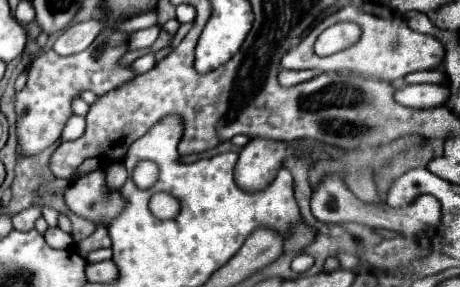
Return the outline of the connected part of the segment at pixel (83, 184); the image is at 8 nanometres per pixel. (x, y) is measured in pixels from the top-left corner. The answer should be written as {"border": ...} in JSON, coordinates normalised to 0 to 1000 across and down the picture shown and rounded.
{"border":[[[200,596],[174,624],[161,624],[143,666],[143,707],[152,735],[204,770],[204,777],[239,777],[265,714],[261,672],[230,679],[226,596]]]}

